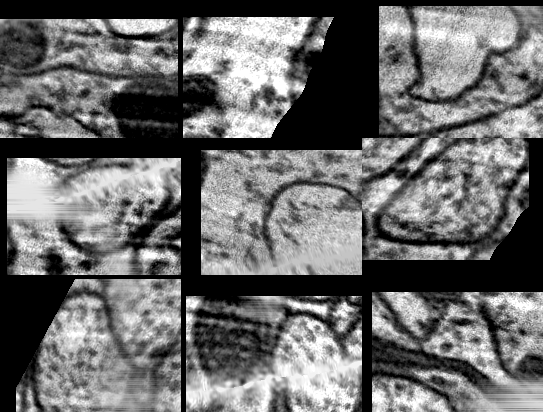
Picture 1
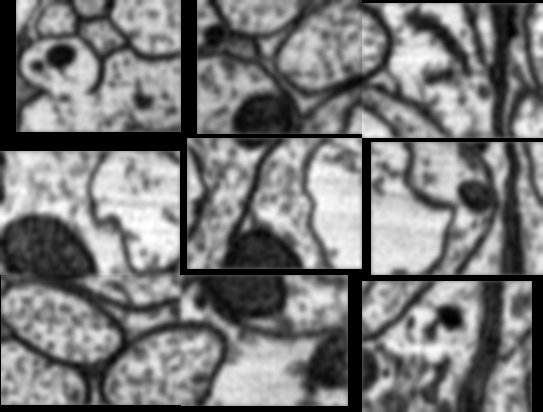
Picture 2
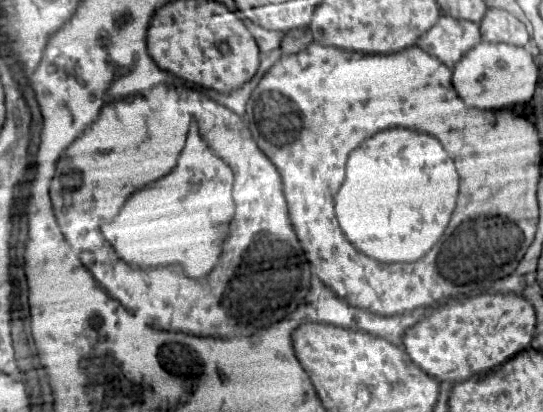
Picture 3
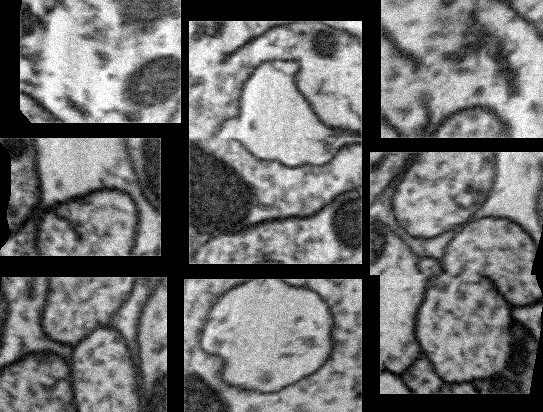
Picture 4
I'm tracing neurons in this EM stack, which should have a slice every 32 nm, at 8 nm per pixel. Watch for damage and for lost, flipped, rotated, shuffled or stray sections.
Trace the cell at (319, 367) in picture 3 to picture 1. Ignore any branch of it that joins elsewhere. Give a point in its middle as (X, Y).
(459, 196)

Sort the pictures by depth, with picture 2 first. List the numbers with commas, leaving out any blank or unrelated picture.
2, 4, 1, 3

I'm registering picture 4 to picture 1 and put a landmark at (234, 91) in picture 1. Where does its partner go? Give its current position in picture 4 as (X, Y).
(109, 99)

